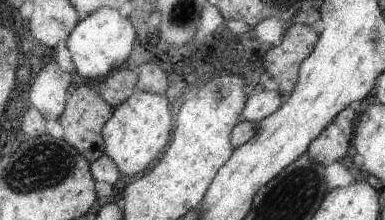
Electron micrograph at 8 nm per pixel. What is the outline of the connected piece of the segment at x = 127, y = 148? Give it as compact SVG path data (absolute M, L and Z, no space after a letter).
M135 90L121 106L114 109L111 118L102 128L104 154L109 155L123 176L135 176L145 172L159 160L171 144L171 118L169 102L165 95Z

